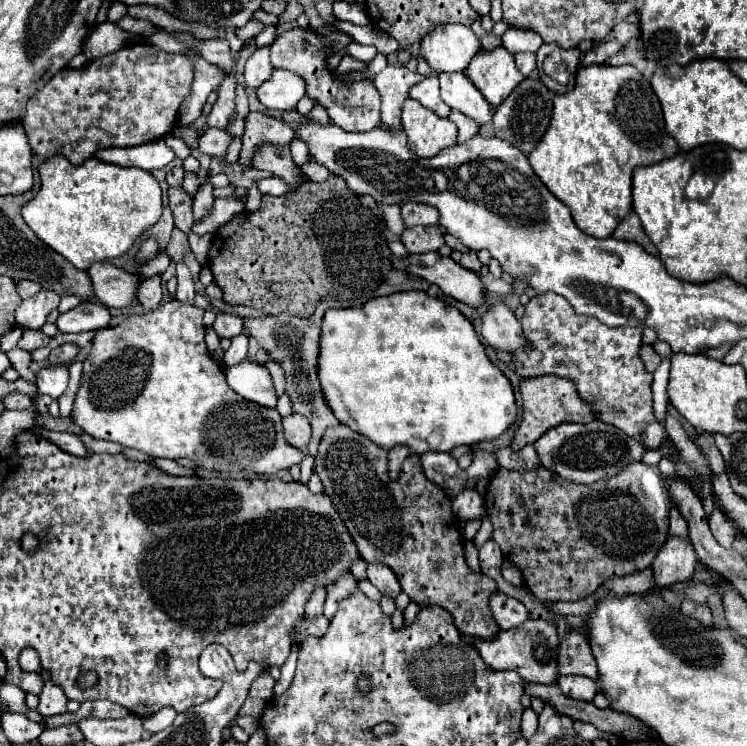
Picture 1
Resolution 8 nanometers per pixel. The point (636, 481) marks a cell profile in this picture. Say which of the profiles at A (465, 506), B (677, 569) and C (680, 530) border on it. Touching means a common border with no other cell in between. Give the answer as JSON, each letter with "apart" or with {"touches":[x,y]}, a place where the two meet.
{"A":{"touches":[484,504]},"B":{"touches":[658,551]},"C":{"touches":[668,520]}}

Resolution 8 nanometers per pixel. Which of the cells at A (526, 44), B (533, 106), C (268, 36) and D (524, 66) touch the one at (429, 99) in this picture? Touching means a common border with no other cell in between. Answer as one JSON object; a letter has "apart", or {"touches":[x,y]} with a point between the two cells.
{"A":"apart","B":"apart","C":"apart","D":"apart"}

